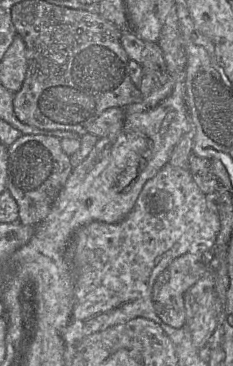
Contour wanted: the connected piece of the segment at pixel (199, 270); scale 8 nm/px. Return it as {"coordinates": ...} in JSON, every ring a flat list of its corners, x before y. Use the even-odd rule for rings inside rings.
{"coordinates":[[186,253,173,260,157,277,152,300,164,323,181,328,186,324,184,295,211,268,212,253]]}

